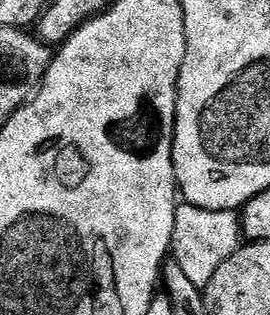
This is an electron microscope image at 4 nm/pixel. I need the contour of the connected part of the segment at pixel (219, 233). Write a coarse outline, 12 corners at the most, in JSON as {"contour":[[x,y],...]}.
{"contour":[[178,205],[171,258],[204,288],[243,245],[231,210]]}

